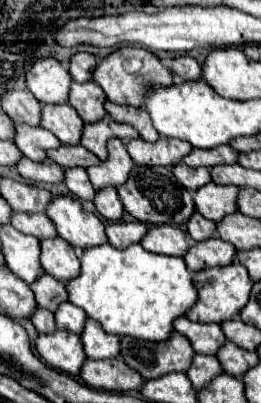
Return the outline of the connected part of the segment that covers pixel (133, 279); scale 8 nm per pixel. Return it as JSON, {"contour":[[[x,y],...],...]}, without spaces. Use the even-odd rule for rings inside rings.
{"contour":[[[110,244],[94,246],[82,250],[80,264],[80,274],[66,282],[68,302],[80,306],[86,316],[100,322],[108,334],[150,342],[166,340],[174,330],[174,318],[184,316],[198,300],[192,274],[182,258],[152,254],[140,244],[130,244],[126,250],[118,250]]]}

